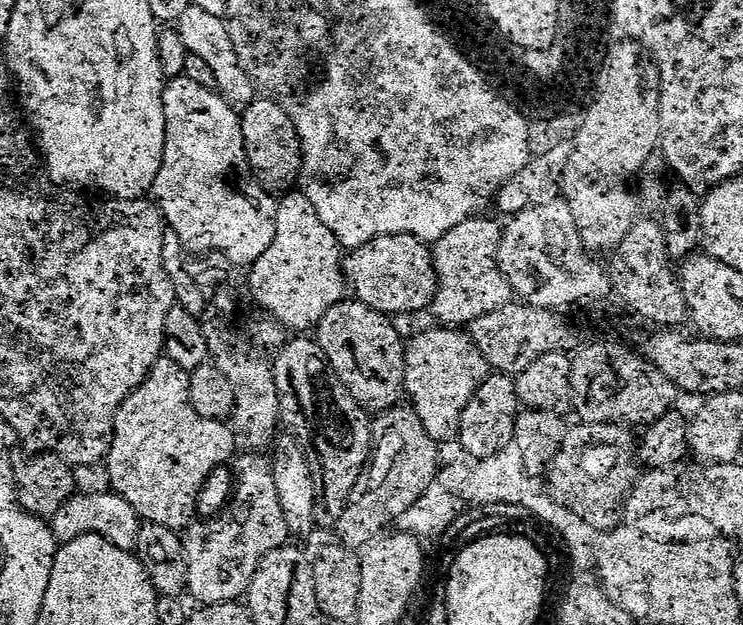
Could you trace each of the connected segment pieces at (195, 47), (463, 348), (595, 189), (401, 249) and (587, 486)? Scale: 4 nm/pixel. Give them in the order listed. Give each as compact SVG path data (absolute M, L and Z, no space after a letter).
M189 2L186 10L178 14L174 27L178 30L178 38L182 38L182 46L186 46L188 54L198 54L198 58L204 59L210 65L210 71L214 73L216 79L215 91L220 93L227 104L243 106L257 99L258 85L242 66L242 62L238 62L234 42L230 42L228 21L224 16L209 14L207 10L202 10Z
M437 326L419 332L404 350L404 392L418 414L426 434L438 442L455 440L460 434L460 415L478 386L490 375L486 358L474 346L467 331L456 326Z
M620 38L614 44L603 53L604 65L600 73L596 72L594 76L598 91L582 112L588 120L581 122L576 137L570 140L564 170L558 176L559 191L570 206L570 214L574 214L576 219L580 244L588 250L611 250L618 242L622 242L622 238L626 238L630 226L638 219L638 197L634 181L640 175L642 162L646 162L651 152L657 151L660 142L660 75L656 63L636 40Z
M382 234L362 242L343 257L344 279L351 295L385 314L423 312L436 292L436 271L425 241L410 234Z
M576 422L576 425L569 427L565 431L562 438L562 446L558 446L558 454L554 454L554 458L548 464L548 471L546 473L546 491L562 506L578 514L578 517L583 521L588 522L590 526L597 530L607 530L613 528L618 521L620 521L622 515L622 509L624 507L624 500L627 498L629 492L632 491L632 485L636 483L638 475L638 440L634 435L632 436L633 429L631 427L622 424L585 424L583 422Z

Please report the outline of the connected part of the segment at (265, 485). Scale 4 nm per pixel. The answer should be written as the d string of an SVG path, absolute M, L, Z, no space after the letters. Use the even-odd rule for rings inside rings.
M241 451L231 461L230 468L236 471L236 489L220 516L212 516L201 524L193 522L182 532L186 592L200 604L217 604L243 597L256 573L258 562L262 562L265 554L279 548L290 536L286 520L282 518L282 506L278 506L278 490L274 490L269 457L247 451Z

